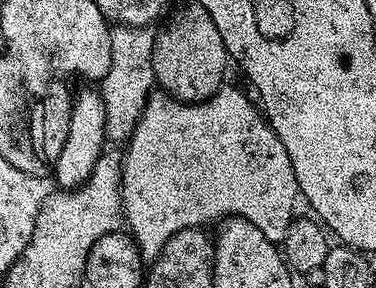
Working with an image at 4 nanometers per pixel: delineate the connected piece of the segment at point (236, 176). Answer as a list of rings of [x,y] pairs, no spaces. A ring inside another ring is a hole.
[[[229,86],[220,87],[208,100],[196,104],[176,100],[163,90],[151,93],[141,110],[140,120],[126,140],[128,149],[123,149],[120,166],[122,220],[145,261],[155,260],[178,230],[204,228],[211,220],[223,222],[229,216],[240,216],[246,222],[252,222],[273,242],[283,241],[284,232],[293,219],[284,216],[284,212],[288,212],[288,208],[296,212],[298,208],[296,179],[288,176],[288,172],[272,172],[272,168],[289,168],[290,158],[286,154],[286,146],[282,146],[261,109],[253,101],[252,104],[246,93]],[[272,184],[280,188],[280,216],[276,216],[276,212],[268,212],[268,208],[272,208],[272,200],[276,200]]]

